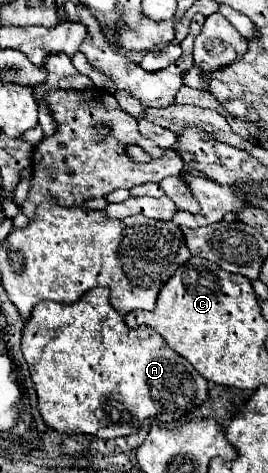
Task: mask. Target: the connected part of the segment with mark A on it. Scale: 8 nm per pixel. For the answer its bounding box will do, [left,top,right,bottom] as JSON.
[22,288,208,440]

